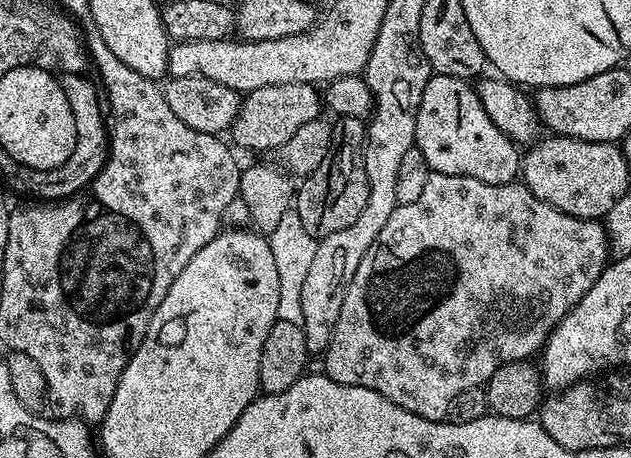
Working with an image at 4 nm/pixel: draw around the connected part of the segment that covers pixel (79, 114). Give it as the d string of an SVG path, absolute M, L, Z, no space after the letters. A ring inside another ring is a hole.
M80 73L61 74L62 90L64 95L68 95L68 107L72 107L72 115L76 119L76 147L72 151L72 155L68 155L68 163L62 165L62 173L58 173L58 181L50 181L50 169L46 171L46 185L38 185L38 191L34 196L43 202L50 203L55 199L65 199L81 194L81 189L85 185L87 188L93 182L94 176L106 166L108 156L108 113L104 108L104 97L99 86L93 80L90 82L88 78L89 76Z

